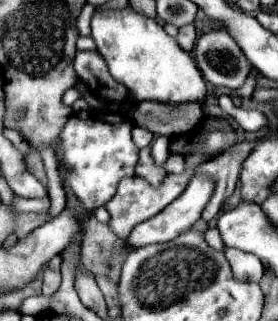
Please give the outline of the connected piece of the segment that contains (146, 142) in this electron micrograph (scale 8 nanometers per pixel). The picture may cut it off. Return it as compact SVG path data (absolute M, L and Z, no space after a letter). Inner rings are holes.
M135 127L135 129L131 131L131 135L133 135L133 143L135 143L139 149L149 147L151 141L153 141L153 135L151 135L147 129L143 129L143 127Z

